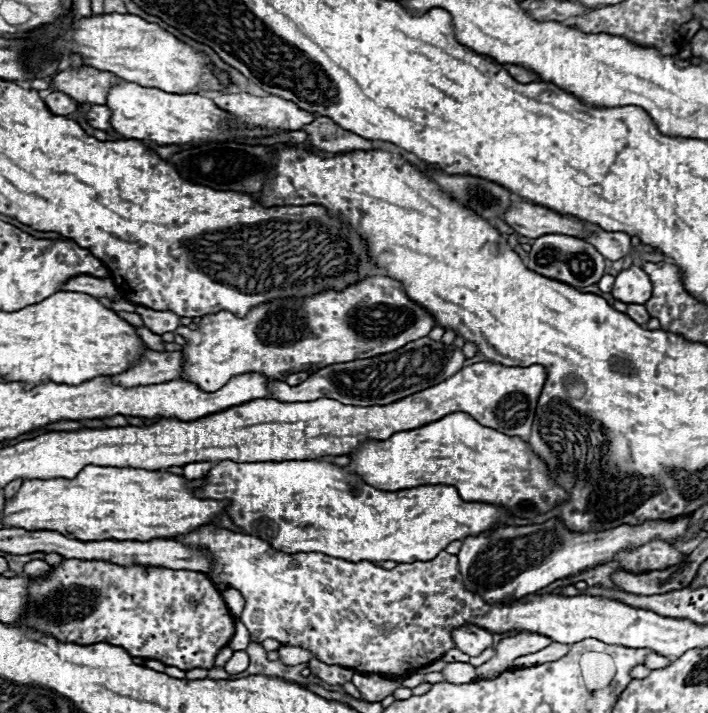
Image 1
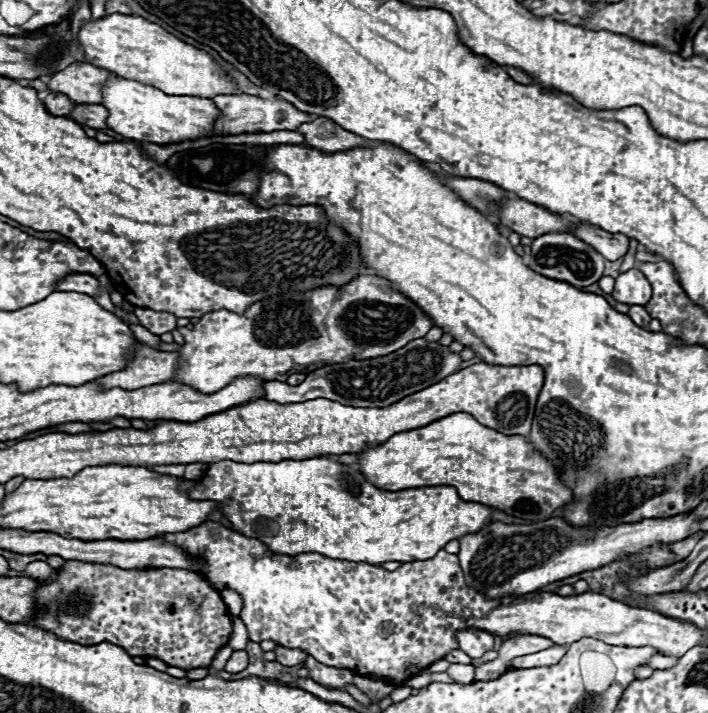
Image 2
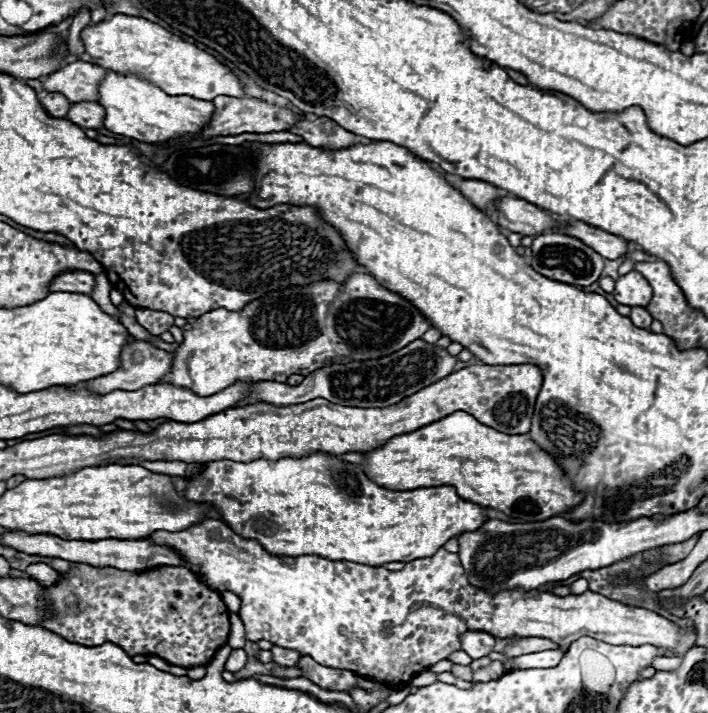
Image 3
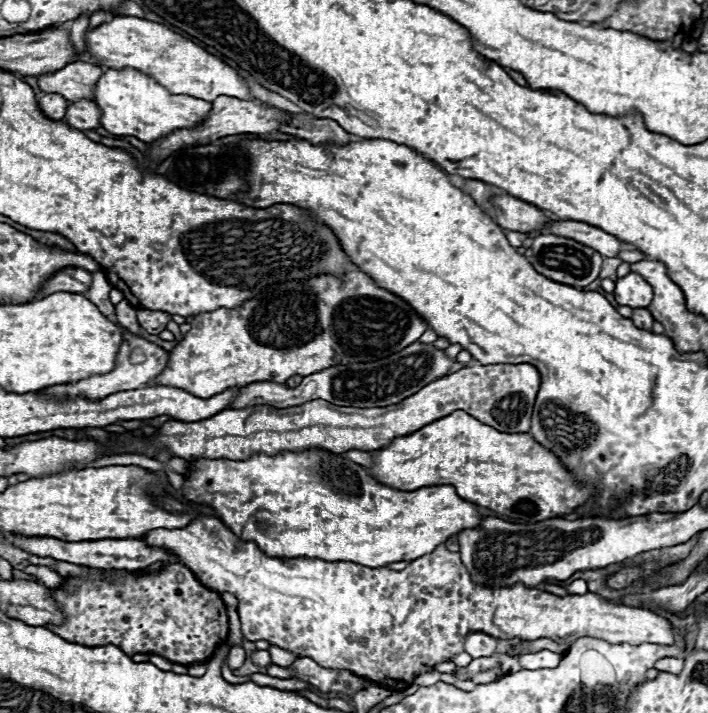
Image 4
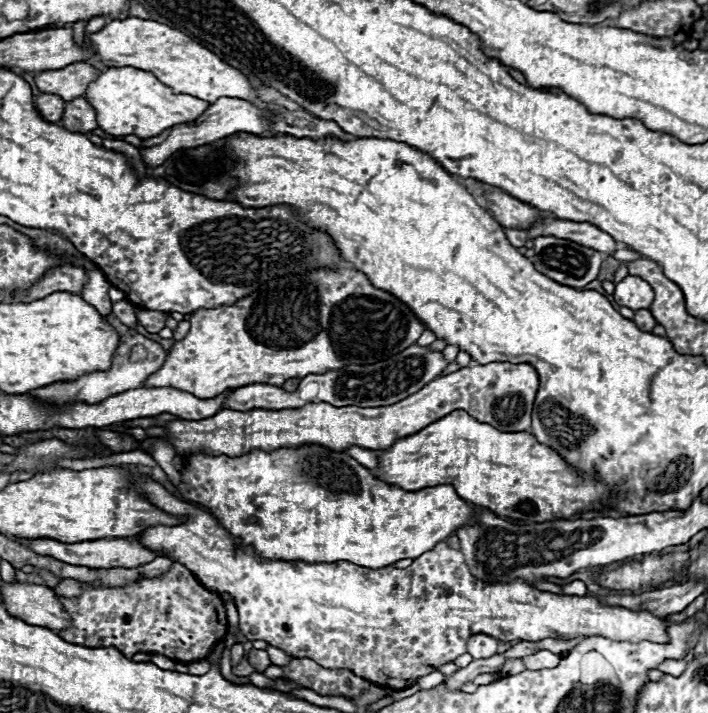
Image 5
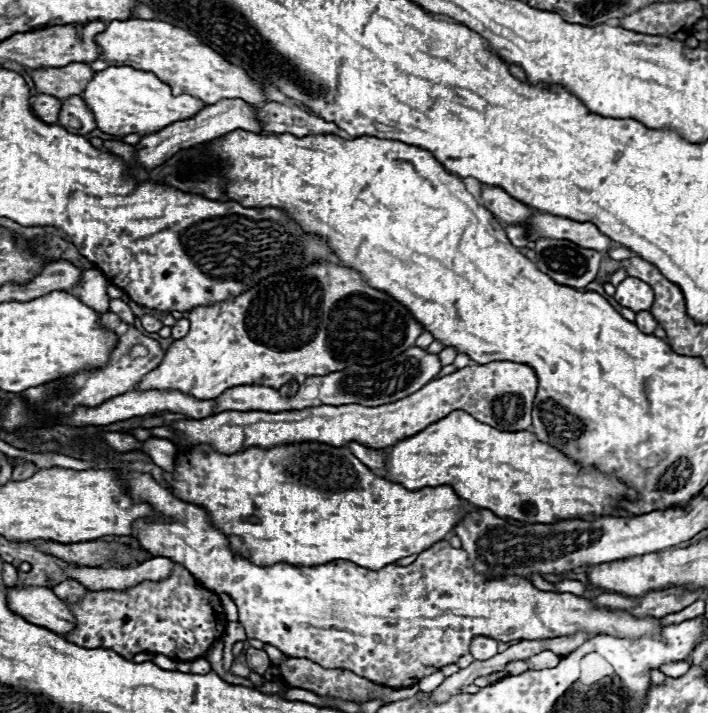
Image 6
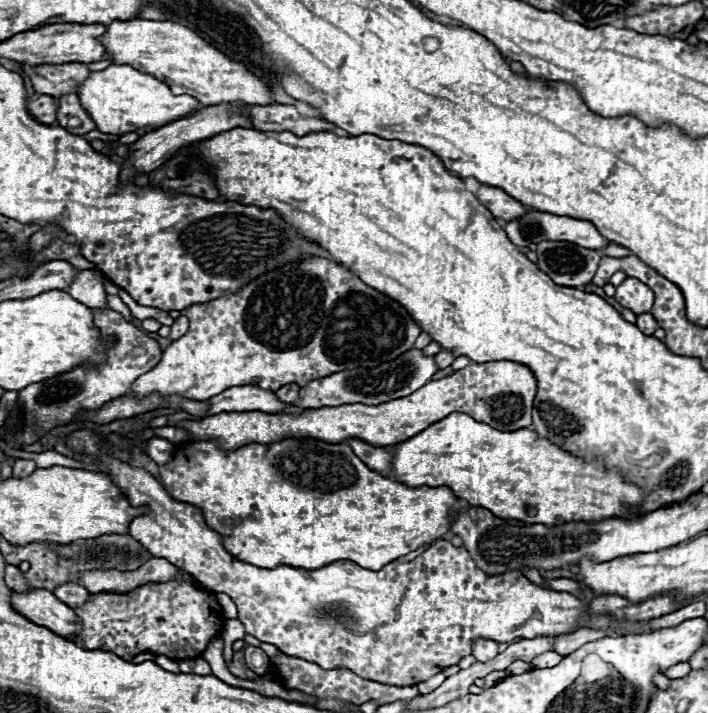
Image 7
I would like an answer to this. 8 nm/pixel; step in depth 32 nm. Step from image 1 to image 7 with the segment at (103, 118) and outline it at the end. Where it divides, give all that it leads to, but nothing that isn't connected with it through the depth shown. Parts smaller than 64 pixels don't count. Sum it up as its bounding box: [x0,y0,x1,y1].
[54,94,96,134]

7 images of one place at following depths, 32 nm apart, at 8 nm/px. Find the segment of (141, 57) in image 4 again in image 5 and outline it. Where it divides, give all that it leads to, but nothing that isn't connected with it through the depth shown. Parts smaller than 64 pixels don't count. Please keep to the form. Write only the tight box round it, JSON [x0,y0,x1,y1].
[92,16,262,104]

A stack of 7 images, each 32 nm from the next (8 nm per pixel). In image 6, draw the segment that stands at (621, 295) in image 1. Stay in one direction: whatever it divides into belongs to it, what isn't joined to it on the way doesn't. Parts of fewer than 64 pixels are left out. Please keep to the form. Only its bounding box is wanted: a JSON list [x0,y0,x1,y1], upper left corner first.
[614,276,654,312]

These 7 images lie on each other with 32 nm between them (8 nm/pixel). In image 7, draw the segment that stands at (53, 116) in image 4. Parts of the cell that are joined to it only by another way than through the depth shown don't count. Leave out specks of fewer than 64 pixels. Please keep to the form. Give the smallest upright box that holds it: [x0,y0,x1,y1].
[26,94,56,124]

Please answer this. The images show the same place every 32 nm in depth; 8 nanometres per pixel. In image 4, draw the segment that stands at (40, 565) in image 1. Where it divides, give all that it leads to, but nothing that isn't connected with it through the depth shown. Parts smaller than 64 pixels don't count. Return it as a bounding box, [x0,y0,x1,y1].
[24,565,63,588]

